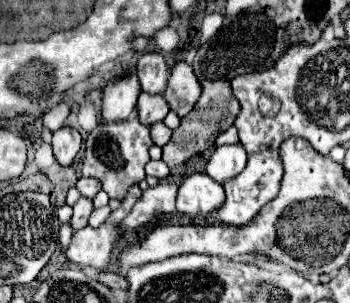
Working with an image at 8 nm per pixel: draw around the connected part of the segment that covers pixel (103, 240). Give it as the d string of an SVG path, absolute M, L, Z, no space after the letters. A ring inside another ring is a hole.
M135 184L135 186L131 186L131 192L127 192L121 206L115 212L111 212L109 218L99 228L85 226L83 230L75 232L71 246L65 252L69 262L105 272L107 266L111 264L111 248L123 236L123 230L119 228L121 220L131 212L131 208L139 200L139 196L141 196L141 190Z

